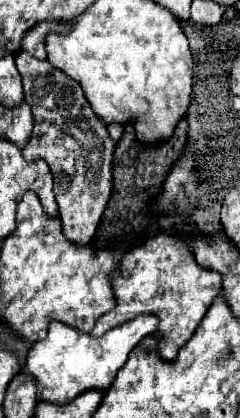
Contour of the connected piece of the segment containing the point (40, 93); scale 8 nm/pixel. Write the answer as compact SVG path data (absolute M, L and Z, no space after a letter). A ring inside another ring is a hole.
M30 53L16 55L16 67L24 83L24 99L32 107L34 131L24 147L26 159L44 159L54 177L54 195L60 219L70 241L88 243L98 229L102 213L112 195L114 179L114 147L106 123L94 115L78 81L70 79L48 61L40 61Z

